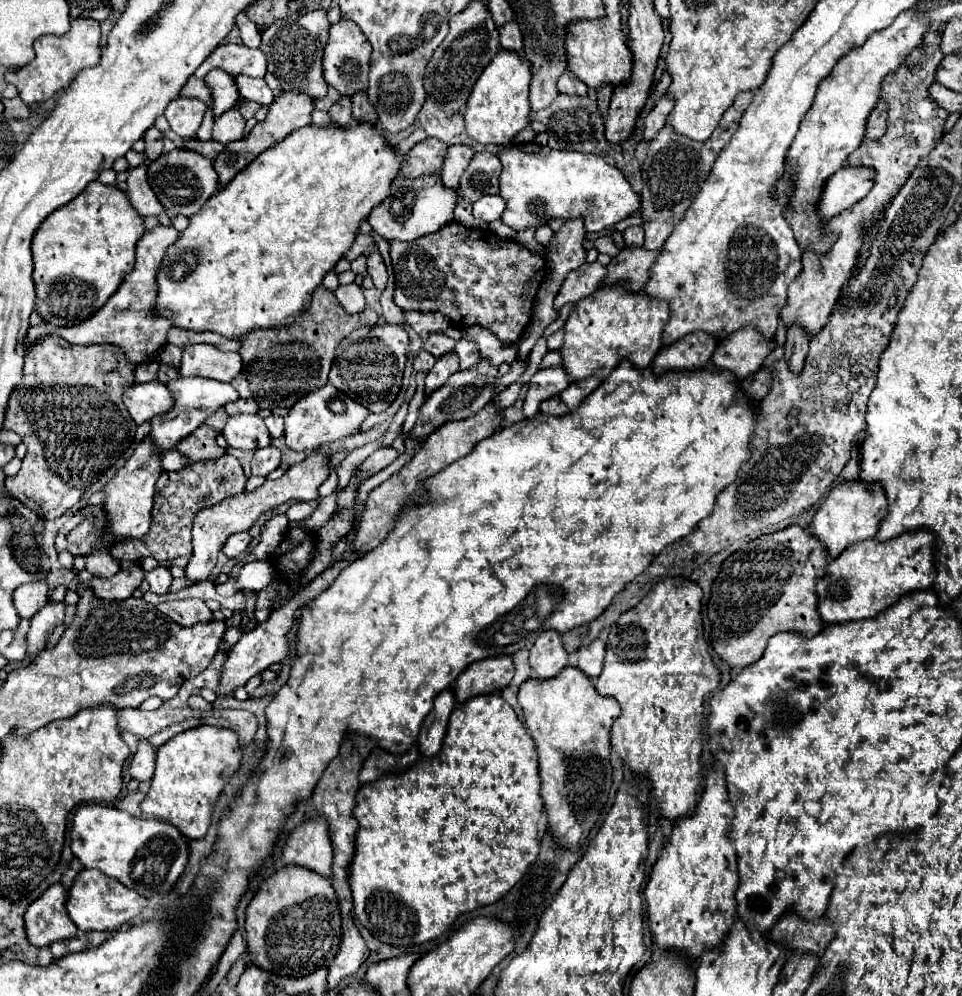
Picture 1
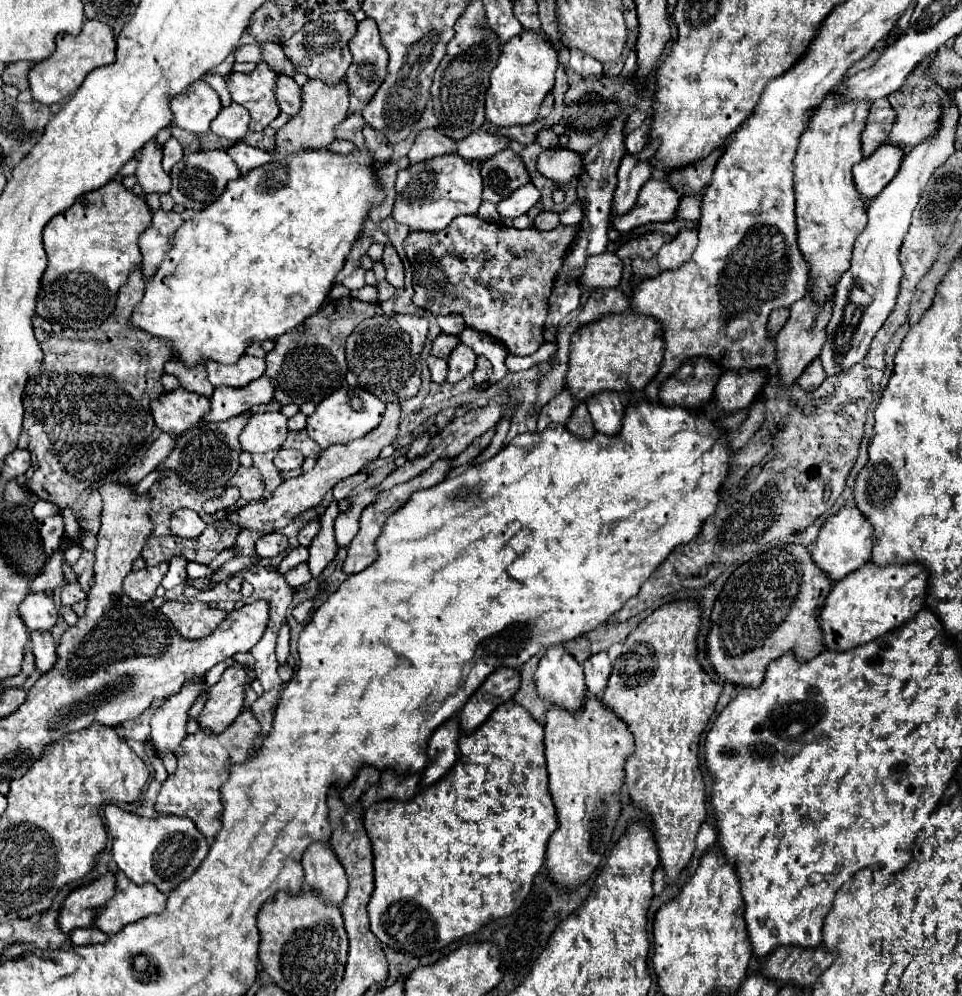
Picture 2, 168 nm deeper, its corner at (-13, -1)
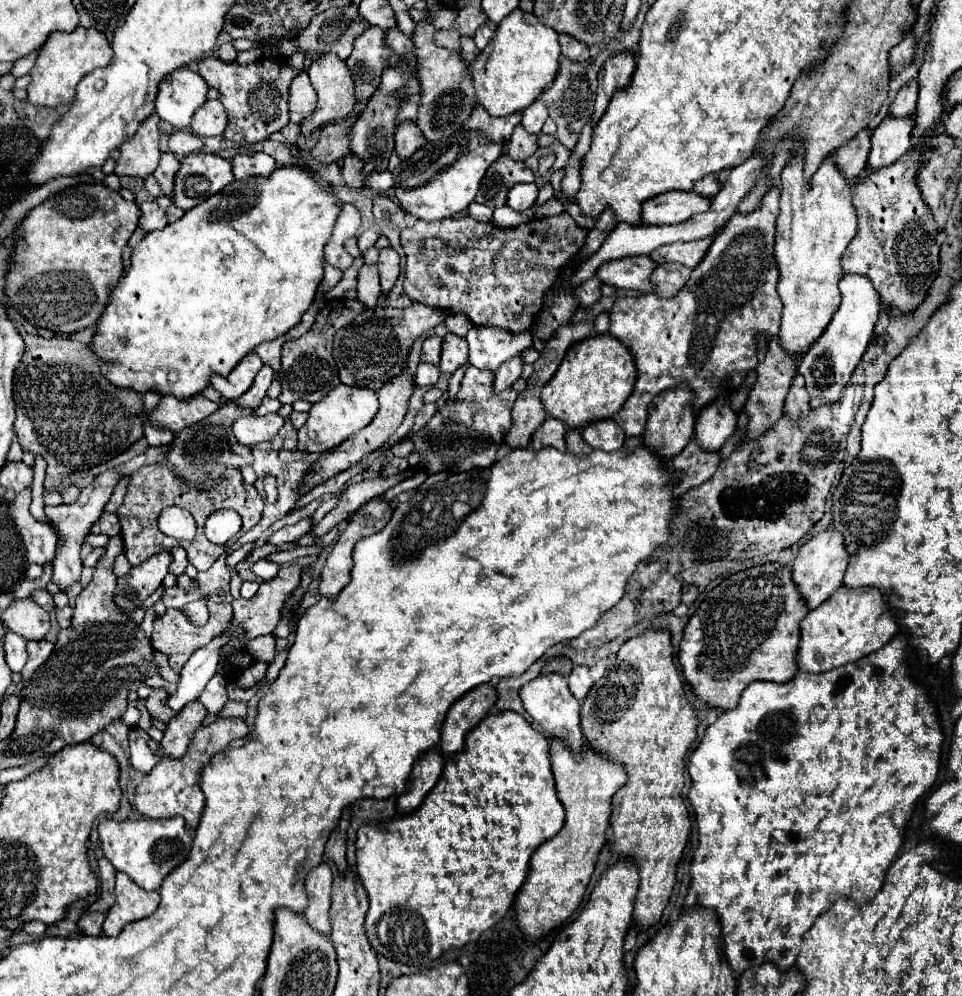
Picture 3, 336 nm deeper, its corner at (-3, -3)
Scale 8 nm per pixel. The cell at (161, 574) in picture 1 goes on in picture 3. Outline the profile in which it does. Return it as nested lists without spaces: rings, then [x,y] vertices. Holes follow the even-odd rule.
[[[177,545],[171,549],[171,555],[173,555],[173,561],[171,561],[171,567],[169,567],[169,573],[173,575],[181,575],[185,573],[185,567],[187,567],[187,553]]]

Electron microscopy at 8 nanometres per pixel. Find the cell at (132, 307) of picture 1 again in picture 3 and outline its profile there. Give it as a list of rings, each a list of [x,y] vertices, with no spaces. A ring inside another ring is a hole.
[[[141,203],[141,219],[139,219],[139,229],[143,229],[145,233],[155,231],[155,229],[163,229],[169,221],[165,211],[157,205],[157,203]]]

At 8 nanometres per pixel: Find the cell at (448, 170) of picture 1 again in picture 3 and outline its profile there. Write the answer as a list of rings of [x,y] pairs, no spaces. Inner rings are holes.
[[[477,107],[473,109],[471,119],[465,123],[465,129],[479,131],[479,135],[495,143],[507,143],[515,125],[519,123],[521,123],[521,113],[513,113],[507,117],[491,117],[483,107]]]

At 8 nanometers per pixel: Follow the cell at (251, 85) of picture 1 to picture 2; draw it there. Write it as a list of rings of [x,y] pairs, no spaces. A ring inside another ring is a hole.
[[[279,75],[277,103],[281,105],[281,111],[291,115],[291,117],[299,113],[299,109],[301,109],[301,87],[293,81],[293,77]]]

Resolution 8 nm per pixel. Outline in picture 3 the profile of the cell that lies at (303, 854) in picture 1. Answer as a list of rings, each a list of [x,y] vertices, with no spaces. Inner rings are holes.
[[[321,863],[319,867],[311,869],[305,879],[305,893],[309,899],[309,905],[305,909],[305,917],[313,929],[317,929],[323,935],[329,935],[329,907],[331,907],[331,885],[333,885],[333,873],[327,863]]]

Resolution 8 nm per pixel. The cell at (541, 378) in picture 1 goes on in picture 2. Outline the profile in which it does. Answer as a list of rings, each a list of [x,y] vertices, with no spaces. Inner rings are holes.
[[[563,389],[559,393],[559,397],[555,397],[553,401],[549,401],[549,405],[545,405],[545,409],[541,409],[539,413],[539,421],[537,421],[537,431],[545,431],[551,423],[559,423],[559,425],[565,425],[571,417],[571,411],[575,407],[575,399],[573,395]]]

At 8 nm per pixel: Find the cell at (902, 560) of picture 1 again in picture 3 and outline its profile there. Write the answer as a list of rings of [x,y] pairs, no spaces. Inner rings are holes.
[[[839,587],[823,607],[809,611],[801,621],[801,643],[799,643],[799,669],[809,673],[829,671],[845,663],[857,661],[891,641],[899,633],[899,623],[893,617],[883,595],[873,587]]]

